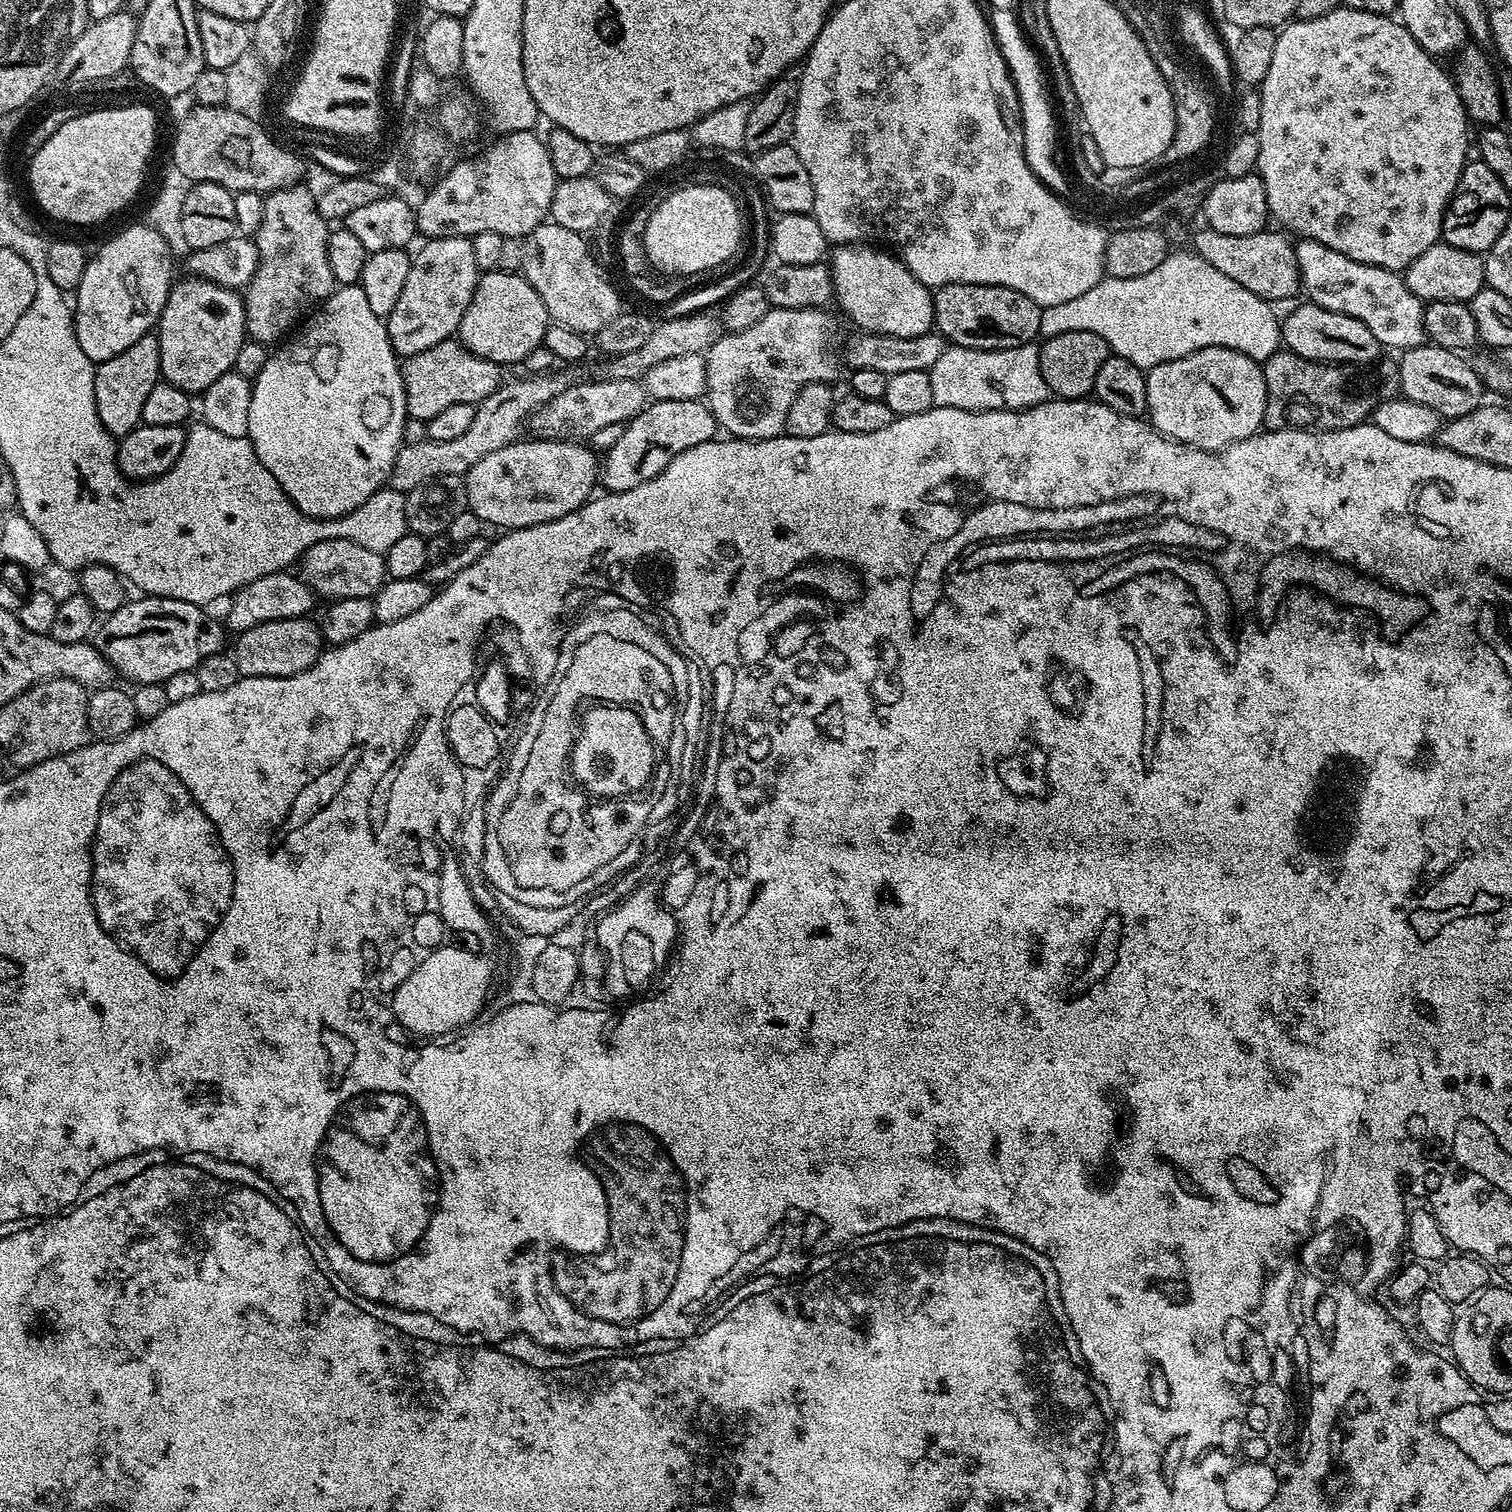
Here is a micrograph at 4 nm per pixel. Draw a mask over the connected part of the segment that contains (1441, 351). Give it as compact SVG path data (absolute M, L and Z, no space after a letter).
M1425 342L1419 344L1417 348L1407 349L1401 356L1404 357L1398 360L1398 367L1400 370L1400 392L1403 399L1413 400L1420 402L1422 406L1428 406L1430 410L1436 412L1437 417L1451 418L1470 414L1470 410L1480 407L1485 399L1486 389L1480 382L1480 375L1471 363L1467 364L1463 360L1465 357L1461 353L1452 352L1448 348L1440 348L1431 342Z

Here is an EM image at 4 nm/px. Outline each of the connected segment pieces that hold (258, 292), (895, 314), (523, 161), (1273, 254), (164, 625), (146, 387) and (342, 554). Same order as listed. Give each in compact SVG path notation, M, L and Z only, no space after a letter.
M285 186L264 196L262 218L254 237L260 261L250 278L248 287L242 292L244 330L249 341L256 341L265 346L272 346L272 343L275 345L283 341L313 309L323 304L338 287L334 278L334 270L330 270L330 258L326 258L326 242L330 231L329 221L324 220L322 214L318 214L316 196L300 187L304 186Z
M839 245L832 253L832 260L830 256L830 271L832 273L832 285L833 285L833 295L837 305L840 304L841 308L846 312L847 316L853 320L853 322L858 325L861 331L868 331L874 333L888 334L892 337L920 337L922 334L929 332L933 329L935 325L935 320L933 318L933 300L931 289L925 287L924 284L918 282L903 263L901 263L899 257L892 255L889 251L882 248L863 245Z
M535 131L503 133L480 154L446 170L415 207L417 233L425 239L471 238L483 231L517 239L531 233L549 217L558 183L547 143L536 135Z
M1204 226L1192 236L1191 251L1197 252L1214 270L1222 270L1226 278L1234 278L1238 286L1246 286L1250 294L1269 302L1288 300L1301 291L1298 258L1293 241L1283 231L1265 230L1254 234L1218 234L1218 230Z
M147 594L141 595L139 597L141 600L135 600L135 598L129 599L124 605L118 610L107 613L99 621L98 631L94 636L94 643L96 649L100 651L106 659L112 663L113 669L117 673L120 672L125 676L126 679L132 680L133 685L138 684L163 684L166 678L171 678L172 675L178 674L178 670L195 670L198 665L202 662L202 658L206 658L210 654L218 654L219 652L225 651L226 645L224 645L224 636L226 637L226 628L223 623L220 624L216 620L208 620L208 616L203 607L199 604L191 604L190 602L182 602L178 598L162 598L161 596L150 596Z
M156 334L138 338L138 342L122 350L122 354L114 354L114 358L97 364L92 402L99 427L101 424L113 438L130 434L130 430L140 427L142 402L146 402L150 390L154 390L154 386L161 383L161 380L160 337Z
M323 540L305 550L298 561L298 575L312 587L317 597L324 599L325 596L325 601L331 602L375 596L376 591L384 584L388 571L384 565L384 557L379 552L366 550L366 546L358 546L358 542Z

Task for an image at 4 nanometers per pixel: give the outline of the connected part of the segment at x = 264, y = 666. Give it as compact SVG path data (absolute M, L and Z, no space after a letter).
M302 616L250 626L250 630L239 633L235 640L236 649L231 649L230 654L238 666L241 677L286 678L297 676L310 666L314 666L314 662L326 648L317 621Z

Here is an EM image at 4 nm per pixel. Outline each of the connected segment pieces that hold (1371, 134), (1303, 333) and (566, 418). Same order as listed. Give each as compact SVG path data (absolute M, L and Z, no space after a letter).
M1341 6L1330 14L1322 14L1322 18L1296 18L1283 25L1276 38L1274 58L1271 59L1270 68L1258 88L1261 98L1261 128L1258 133L1260 145L1256 172L1266 190L1271 219L1275 223L1277 220L1278 223L1285 224L1280 226L1289 233L1297 232L1297 237L1322 242L1322 246L1330 246L1330 250L1338 250L1338 254L1346 254L1346 258L1354 258L1354 262L1393 270L1408 268L1410 262L1414 262L1414 258L1422 254L1422 250L1430 250L1430 246L1437 244L1442 236L1444 212L1470 156L1468 114L1464 110L1464 103L1449 69L1440 64L1443 63L1422 50L1422 46L1414 42L1410 30L1406 30L1399 19L1392 16L1366 14L1362 10Z
M1303 302L1280 322L1280 339L1289 352L1307 360L1318 360L1322 364L1371 364L1379 361L1382 346L1370 329L1350 318L1350 314L1338 314L1311 302Z
M593 378L585 384L566 386L531 416L527 431L538 440L567 440L584 442L598 430L615 424L625 425L633 420L650 402L648 391L640 380L602 380Z

